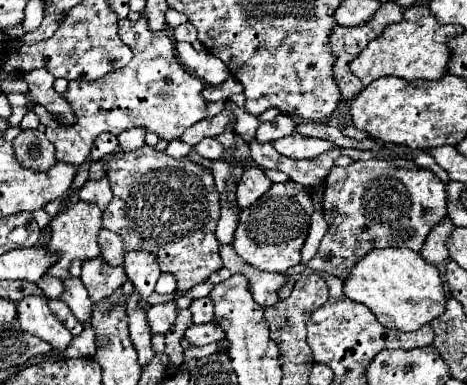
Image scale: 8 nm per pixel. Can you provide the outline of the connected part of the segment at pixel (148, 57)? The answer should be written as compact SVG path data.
M140 17L136 23L128 19L118 21L118 35L134 51L134 59L98 81L70 81L64 99L78 117L74 127L62 127L40 105L32 109L40 117L40 123L46 125L46 135L56 147L58 161L80 167L88 159L96 137L104 131L118 135L130 127L146 127L160 139L178 139L188 127L208 115L208 101L202 97L204 83L180 65L174 53L174 41L166 31L150 31L148 21Z

